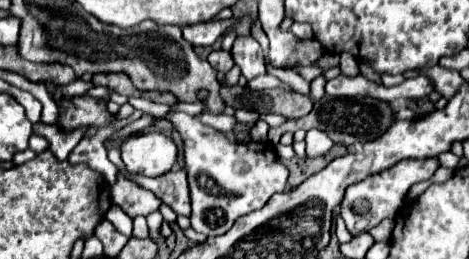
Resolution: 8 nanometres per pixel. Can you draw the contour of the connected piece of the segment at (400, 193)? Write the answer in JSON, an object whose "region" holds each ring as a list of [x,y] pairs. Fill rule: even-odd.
{"region":[[[426,158],[426,160],[402,160],[398,164],[394,164],[388,170],[382,170],[374,176],[364,178],[360,184],[352,184],[346,188],[346,196],[340,204],[340,216],[344,218],[348,230],[352,234],[360,234],[360,232],[368,232],[370,228],[378,226],[384,218],[394,218],[398,214],[398,210],[404,206],[404,196],[408,192],[408,188],[416,182],[428,180],[436,168],[440,166],[438,158]]]}

